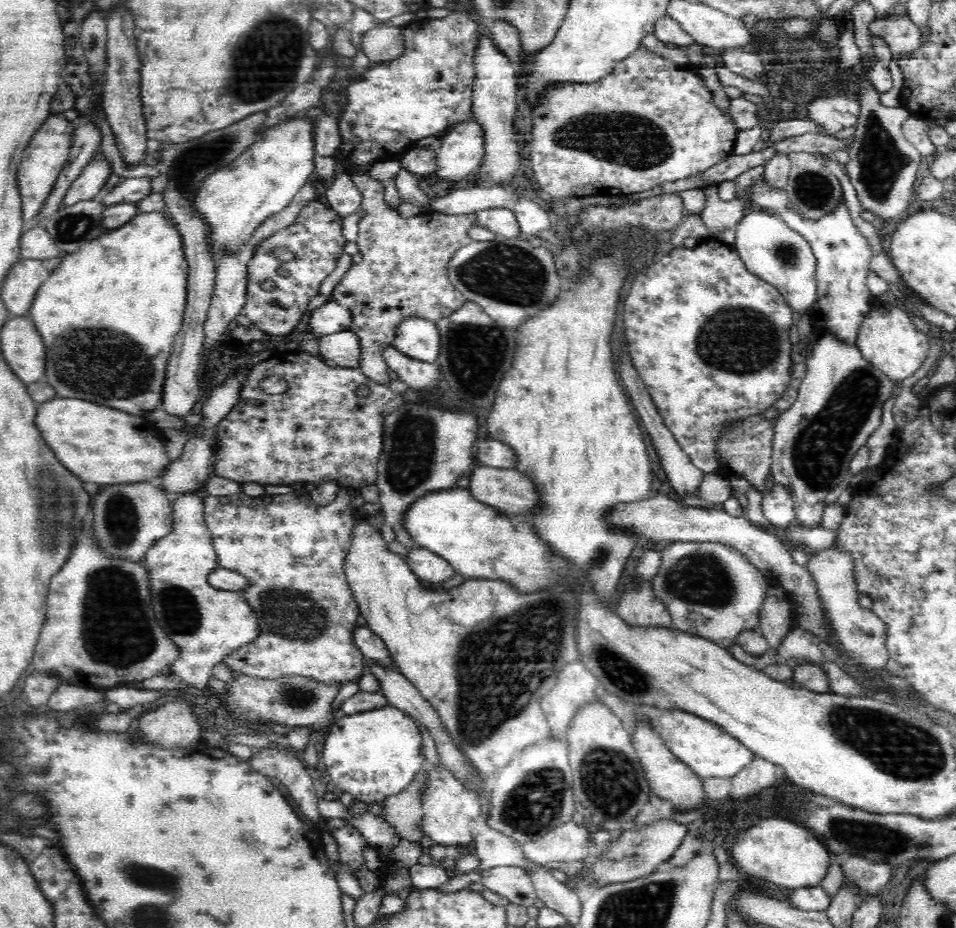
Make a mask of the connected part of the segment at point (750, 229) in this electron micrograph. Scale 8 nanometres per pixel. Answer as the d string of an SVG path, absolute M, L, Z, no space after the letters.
M746 210L745 215L734 226L735 241L732 245L745 267L756 276L773 284L784 296L793 311L804 313L817 299L815 258L806 239L782 220L763 210Z

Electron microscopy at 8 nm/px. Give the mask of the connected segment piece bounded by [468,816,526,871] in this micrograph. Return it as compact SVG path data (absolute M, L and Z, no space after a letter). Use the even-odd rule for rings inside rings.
M478 816L468 826L476 842L475 854L481 862L479 871L496 866L515 866L524 869L526 857L516 839L488 826L484 816Z

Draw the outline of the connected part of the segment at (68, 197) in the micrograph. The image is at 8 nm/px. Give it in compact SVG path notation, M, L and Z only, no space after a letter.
M92 156L83 170L79 172L78 178L67 189L61 207L74 206L77 202L97 198L102 192L106 182L109 182L112 168L108 166L108 160L104 156Z

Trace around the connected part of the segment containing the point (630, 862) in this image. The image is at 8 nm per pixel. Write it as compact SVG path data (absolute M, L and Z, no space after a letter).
M658 820L650 826L634 828L634 830L623 828L622 836L616 842L616 846L608 854L600 855L600 860L596 859L596 864L592 863L592 880L606 888L606 886L624 884L648 877L654 873L652 870L660 862L670 860L684 836L686 836L686 826L674 824L668 820Z

